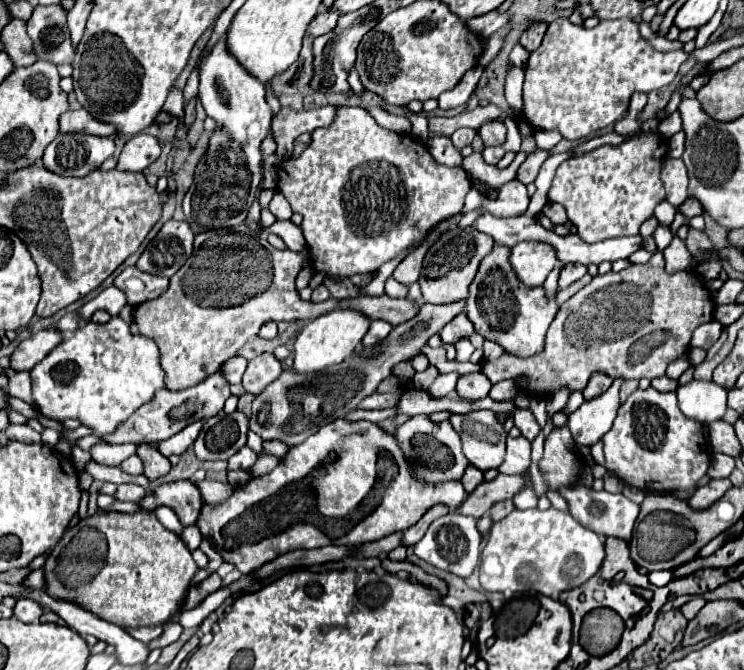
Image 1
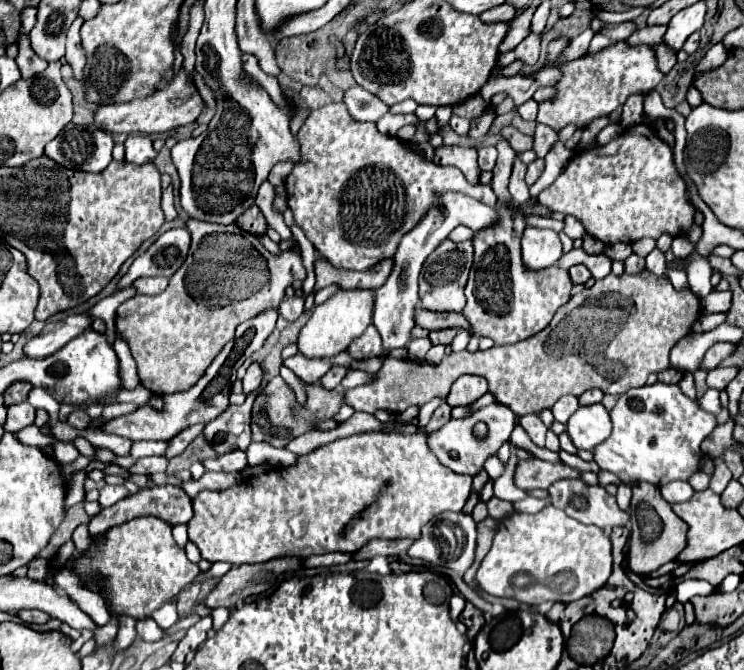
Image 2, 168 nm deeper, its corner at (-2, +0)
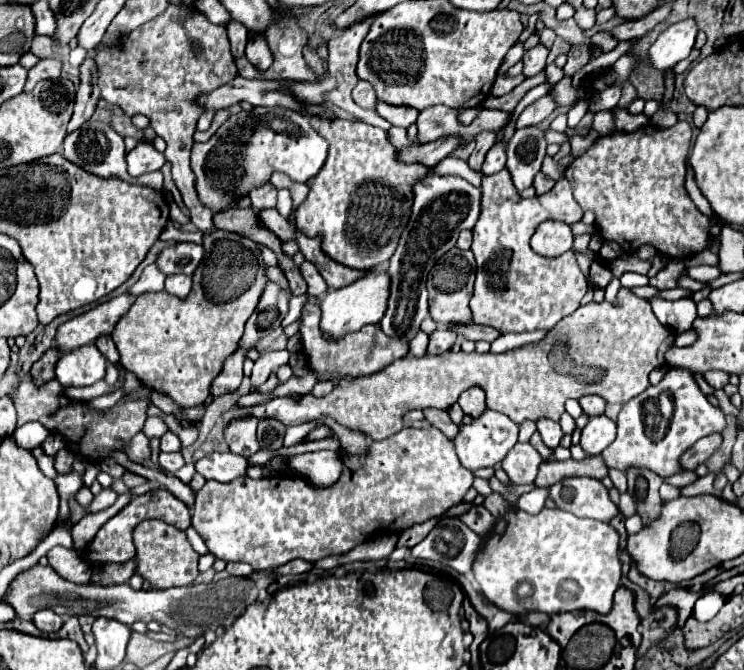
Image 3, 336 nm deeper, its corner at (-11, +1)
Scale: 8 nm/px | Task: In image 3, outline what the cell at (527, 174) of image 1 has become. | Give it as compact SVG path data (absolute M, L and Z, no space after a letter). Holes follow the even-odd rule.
M539 172L539 174L535 176L535 182L533 182L533 186L537 188L537 194L545 194L545 192L549 192L549 190L553 188L553 184L555 184L555 180L551 180L549 176L545 176L543 172Z

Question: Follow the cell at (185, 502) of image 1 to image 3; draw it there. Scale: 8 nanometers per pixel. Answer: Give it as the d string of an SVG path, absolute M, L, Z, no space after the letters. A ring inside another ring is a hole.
M159 488L159 490L151 490L143 496L135 496L117 516L107 520L101 526L101 530L97 532L97 536L93 538L89 550L91 552L109 552L109 562L117 562L117 564L123 564L123 562L131 560L135 556L135 546L131 542L131 532L141 520L149 520L149 518L159 518L159 520L163 520L163 522L167 522L167 524L171 524L179 530L187 530L191 526L189 508L179 498L175 498L169 490Z

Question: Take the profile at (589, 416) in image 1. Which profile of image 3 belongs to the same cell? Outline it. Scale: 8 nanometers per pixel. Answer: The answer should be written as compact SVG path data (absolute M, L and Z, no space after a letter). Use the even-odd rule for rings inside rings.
M605 414L589 416L589 422L581 432L581 448L589 456L601 454L615 440L615 434L617 434L617 426L611 418L607 418Z

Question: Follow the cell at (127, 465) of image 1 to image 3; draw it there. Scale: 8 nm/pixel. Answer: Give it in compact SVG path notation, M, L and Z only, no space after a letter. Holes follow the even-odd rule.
M161 452L161 454L159 454L159 464L161 464L161 468L163 468L163 470L167 470L167 472L175 474L175 472L185 464L185 460L183 460L181 452L171 452L171 454Z

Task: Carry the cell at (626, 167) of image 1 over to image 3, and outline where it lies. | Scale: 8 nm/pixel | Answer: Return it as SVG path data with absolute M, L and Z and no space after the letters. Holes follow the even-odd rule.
M677 122L671 128L645 126L635 132L613 132L599 138L583 156L565 170L577 204L595 214L595 226L605 242L617 242L623 252L633 254L643 244L653 244L665 258L685 258L709 248L711 220L697 210L685 190L685 160L691 144L691 126Z

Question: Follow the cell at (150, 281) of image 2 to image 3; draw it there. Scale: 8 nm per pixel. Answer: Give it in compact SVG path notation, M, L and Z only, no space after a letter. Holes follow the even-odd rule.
M185 274L167 276L167 280L165 280L165 292L175 294L179 298L187 298L189 290L191 290L191 276L185 276Z

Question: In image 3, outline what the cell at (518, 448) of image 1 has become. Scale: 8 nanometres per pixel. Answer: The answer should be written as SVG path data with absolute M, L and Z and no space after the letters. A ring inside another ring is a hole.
M577 476L561 480L549 488L549 496L555 500L557 508L579 518L611 522L619 514L619 508L609 498L609 490L595 478Z

